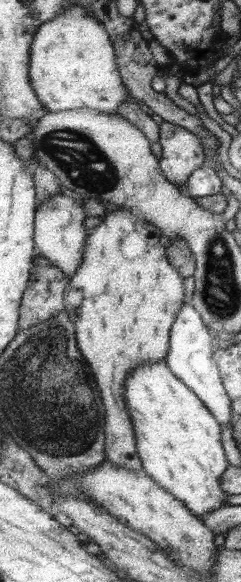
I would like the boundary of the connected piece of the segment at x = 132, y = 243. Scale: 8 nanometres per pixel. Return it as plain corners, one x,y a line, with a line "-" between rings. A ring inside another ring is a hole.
122,208
107,211
103,220
90,231
86,239
86,253
81,266
70,277
66,287
66,311
76,328
78,347
86,362
95,371
95,381
106,404
106,461
129,469
143,471
143,464
137,451
133,420
125,399
125,382
130,371
143,362
158,362
169,354
171,327
185,301
184,277
165,257
165,247
161,247
161,230
149,223
143,216

